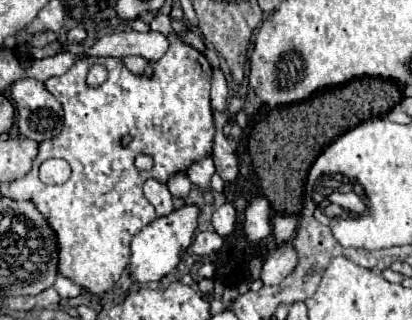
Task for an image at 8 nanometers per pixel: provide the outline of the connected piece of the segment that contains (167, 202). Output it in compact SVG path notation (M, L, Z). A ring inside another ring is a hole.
M147 180L143 184L143 194L155 206L159 218L173 212L173 198L171 198L171 194L169 194L165 184L161 184L157 180Z

